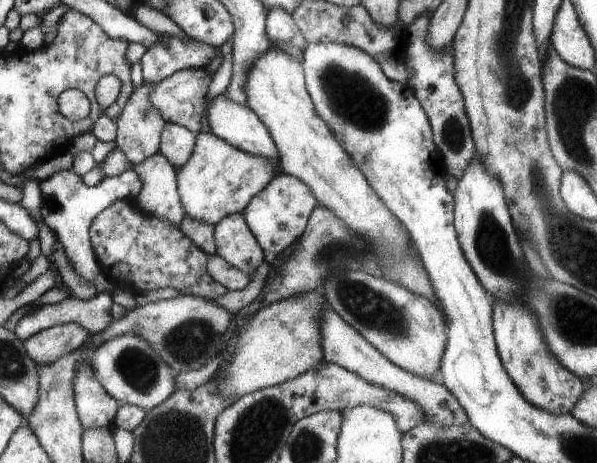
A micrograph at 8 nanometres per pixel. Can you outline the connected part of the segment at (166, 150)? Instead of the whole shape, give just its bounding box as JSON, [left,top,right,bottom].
[160,123,196,169]

